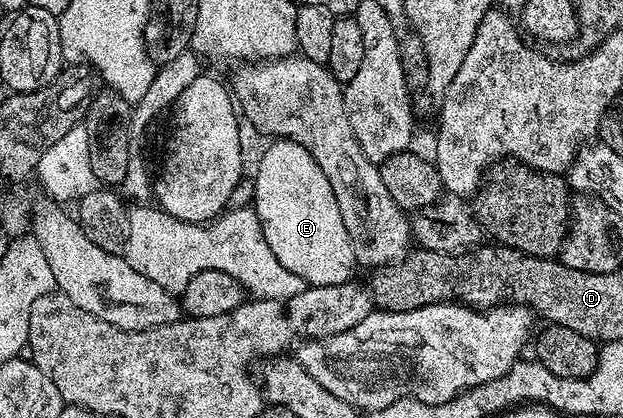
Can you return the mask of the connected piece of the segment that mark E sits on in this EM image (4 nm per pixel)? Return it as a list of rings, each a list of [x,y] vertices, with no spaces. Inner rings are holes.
[[[280,138],[269,143],[258,165],[254,178],[253,208],[260,225],[263,227],[264,238],[275,259],[287,268],[287,271],[303,279],[306,286],[337,286],[354,278],[357,269],[354,247],[351,237],[344,226],[343,215],[340,214],[339,203],[331,190],[330,180],[323,169],[315,163],[315,159],[305,147],[293,140]]]

